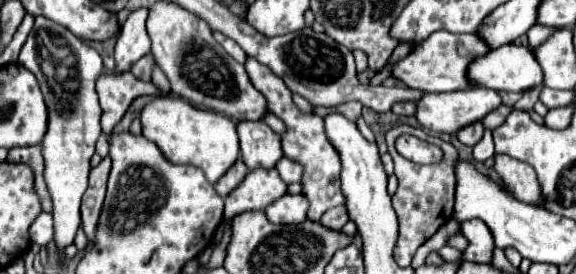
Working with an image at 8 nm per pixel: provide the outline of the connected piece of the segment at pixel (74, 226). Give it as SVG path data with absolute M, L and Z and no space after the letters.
M38 16L36 24L22 46L20 64L34 72L40 90L48 106L48 132L42 142L44 154L44 178L54 202L54 242L58 252L64 252L74 242L80 226L80 200L88 186L90 158L94 154L96 140L100 136L100 104L96 94L96 80L102 74L100 54L84 44L78 36L70 34L68 28Z

